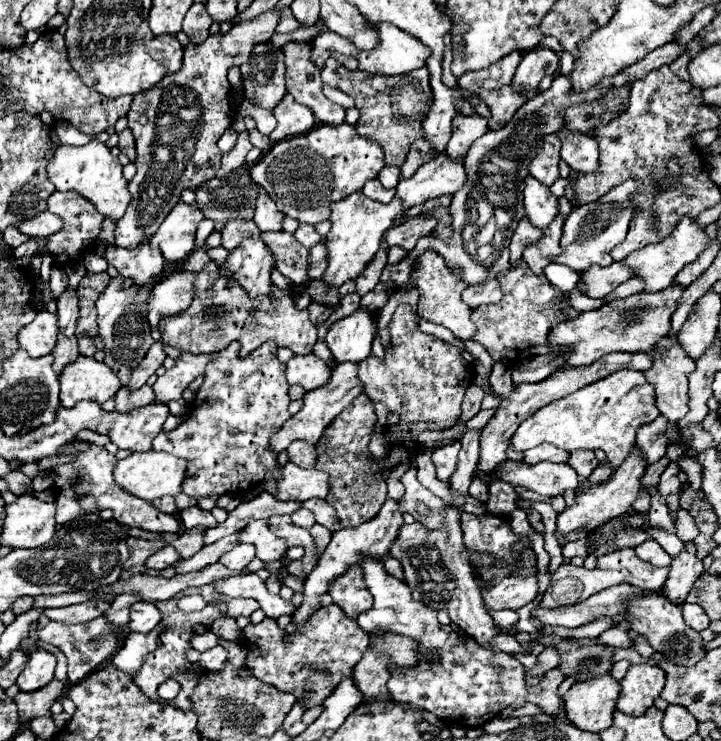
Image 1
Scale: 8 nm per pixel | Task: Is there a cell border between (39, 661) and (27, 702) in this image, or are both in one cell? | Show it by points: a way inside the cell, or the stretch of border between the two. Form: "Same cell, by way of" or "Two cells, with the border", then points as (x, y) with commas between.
Two cells, with the border (20, 692), (33, 693), (39, 691), (40, 689), (42, 689), (42, 687), (48, 686), (48, 683), (51, 683), (55, 679)

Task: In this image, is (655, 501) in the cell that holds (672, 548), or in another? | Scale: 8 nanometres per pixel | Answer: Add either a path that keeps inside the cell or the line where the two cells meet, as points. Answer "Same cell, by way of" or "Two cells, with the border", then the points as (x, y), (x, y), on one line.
Two cells, with the border (646, 523), (651, 524), (651, 526), (658, 526), (659, 528), (669, 531), (670, 533), (675, 533)

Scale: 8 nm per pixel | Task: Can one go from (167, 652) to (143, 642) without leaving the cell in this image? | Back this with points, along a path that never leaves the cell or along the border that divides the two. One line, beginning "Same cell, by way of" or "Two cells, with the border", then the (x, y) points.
Two cells, with the border (142, 663), (142, 661), (148, 656), (148, 653), (155, 651), (159, 647), (159, 638), (162, 636), (162, 633), (165, 632), (165, 630)

